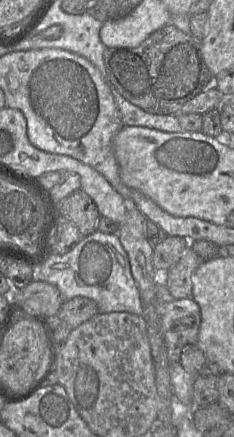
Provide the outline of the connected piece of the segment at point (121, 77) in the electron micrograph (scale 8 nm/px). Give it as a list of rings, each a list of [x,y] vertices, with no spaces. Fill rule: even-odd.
[[[169,23],[150,34],[135,48],[105,48],[109,81],[129,103],[154,115],[178,115],[182,106],[210,89],[214,76],[206,66],[201,40]]]

